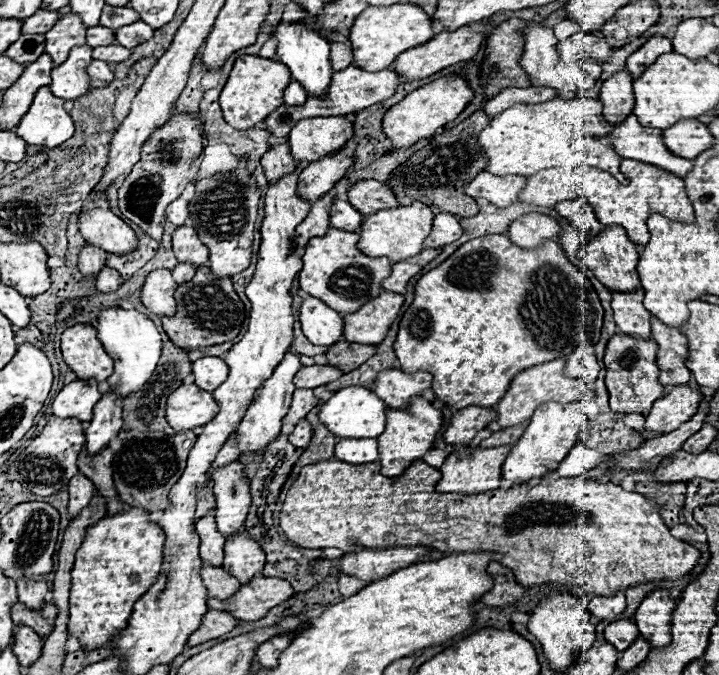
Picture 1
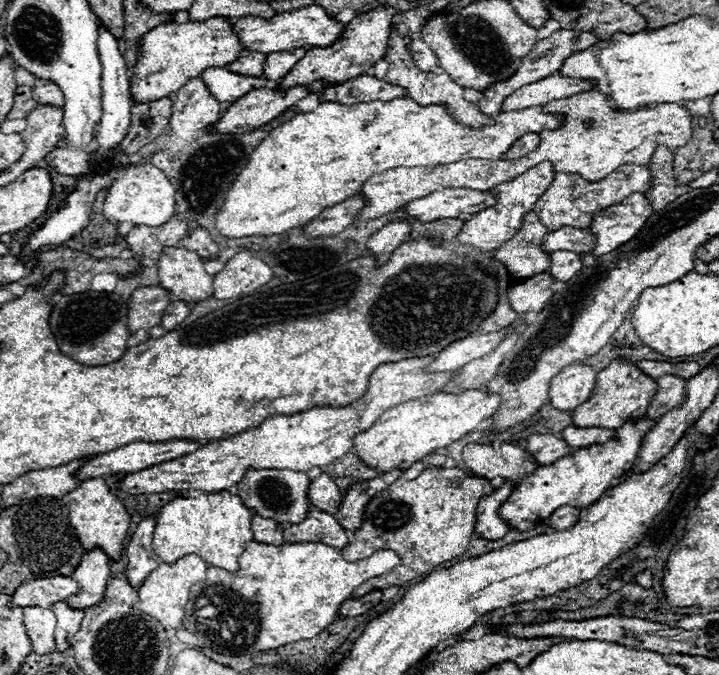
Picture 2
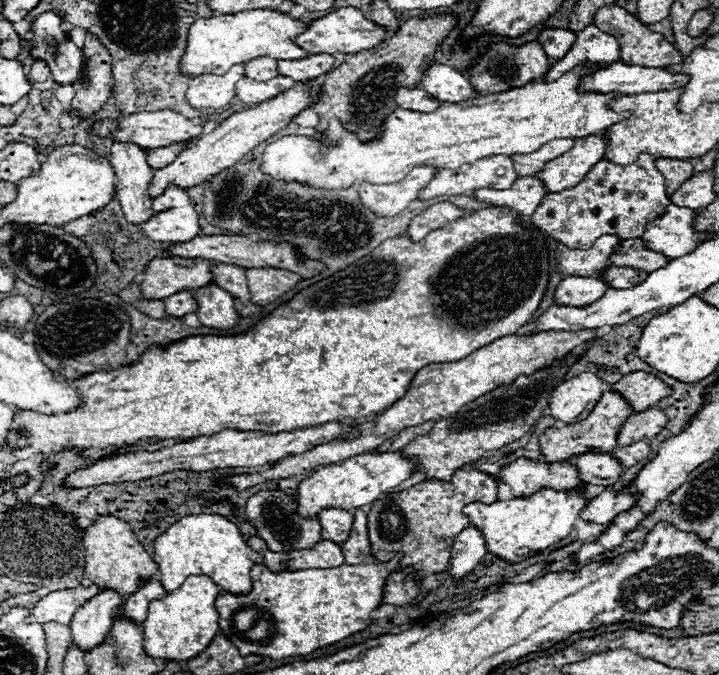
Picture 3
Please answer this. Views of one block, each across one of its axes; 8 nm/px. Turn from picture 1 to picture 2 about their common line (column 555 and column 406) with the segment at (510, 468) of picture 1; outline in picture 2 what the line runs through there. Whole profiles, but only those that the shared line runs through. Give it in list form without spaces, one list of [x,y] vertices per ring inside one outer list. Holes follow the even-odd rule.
[[[468,390],[464,394],[434,394],[422,400],[404,402],[390,408],[376,420],[368,432],[356,436],[354,450],[358,458],[372,470],[392,472],[406,470],[414,462],[420,462],[424,456],[432,454],[436,448],[446,448],[468,432],[474,432],[482,420],[492,416],[500,406],[498,394],[486,394],[480,390]]]

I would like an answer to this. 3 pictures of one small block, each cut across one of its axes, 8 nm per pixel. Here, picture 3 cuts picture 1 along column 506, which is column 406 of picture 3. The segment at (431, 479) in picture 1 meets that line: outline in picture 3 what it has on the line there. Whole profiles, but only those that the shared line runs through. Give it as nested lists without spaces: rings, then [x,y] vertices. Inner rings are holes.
[[[470,468],[454,472],[454,476],[448,482],[430,478],[410,486],[408,490],[376,500],[368,512],[368,534],[374,558],[386,562],[396,552],[402,552],[404,556],[400,560],[400,568],[412,566],[414,572],[424,572],[414,574],[416,580],[428,574],[446,572],[450,566],[450,550],[454,538],[470,526],[470,518],[462,514],[462,508],[468,502],[496,502],[496,494],[496,480],[490,474]]]

